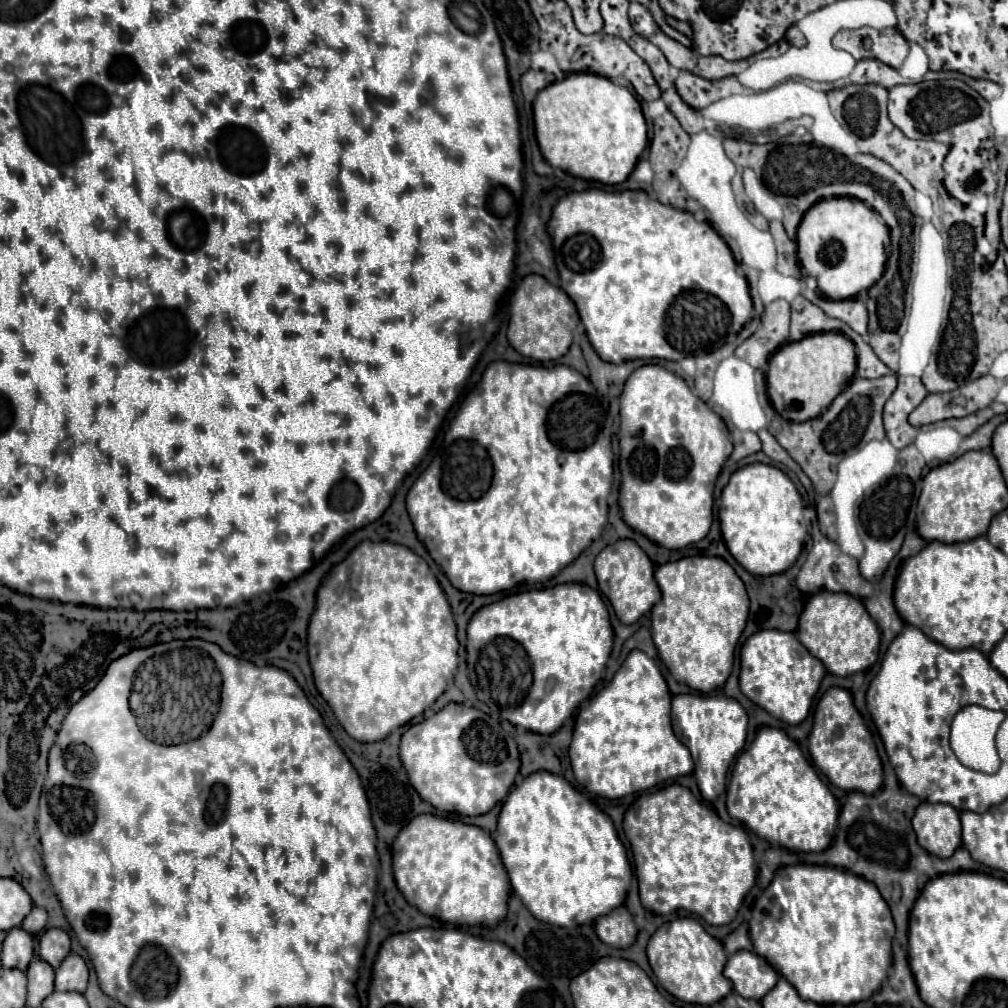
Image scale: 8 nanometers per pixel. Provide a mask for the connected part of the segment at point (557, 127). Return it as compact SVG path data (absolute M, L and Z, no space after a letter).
M569 73L561 81L555 81L541 89L533 101L533 119L543 157L553 167L589 181L607 185L623 183L633 171L639 155L647 147L647 123L635 95L595 73Z

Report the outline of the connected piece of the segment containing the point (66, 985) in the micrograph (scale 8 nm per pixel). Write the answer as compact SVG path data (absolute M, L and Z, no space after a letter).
M71 953L55 971L55 989L83 993L87 987L87 979L89 979L89 971L83 957Z

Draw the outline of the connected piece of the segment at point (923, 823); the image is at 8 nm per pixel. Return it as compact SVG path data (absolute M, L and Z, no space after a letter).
M923 801L911 819L917 841L931 855L947 859L961 845L959 811L945 803Z

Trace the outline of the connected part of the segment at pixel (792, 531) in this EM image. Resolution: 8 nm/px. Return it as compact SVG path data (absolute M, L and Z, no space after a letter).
M751 463L737 469L721 493L721 533L731 555L753 575L777 575L787 571L801 553L807 537L803 499L795 483L777 467Z

